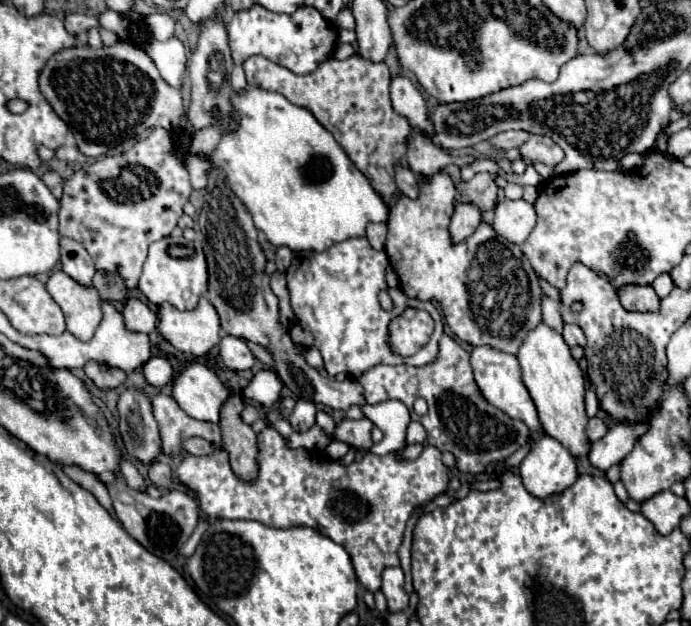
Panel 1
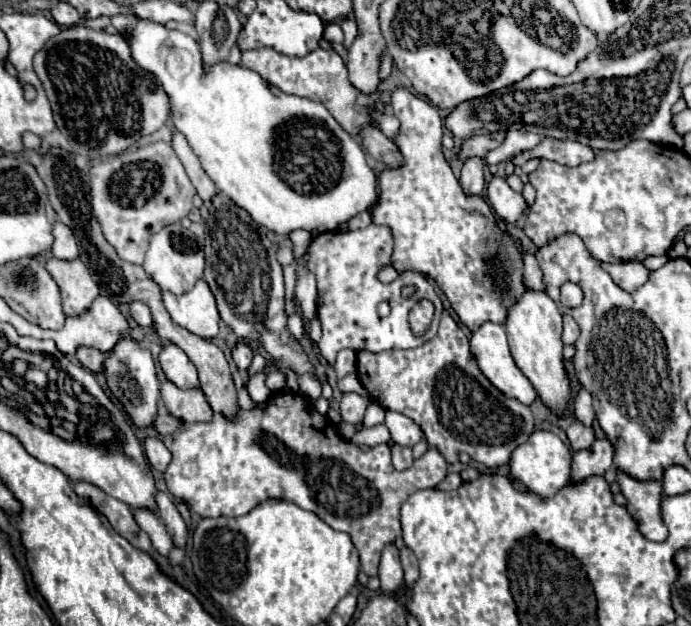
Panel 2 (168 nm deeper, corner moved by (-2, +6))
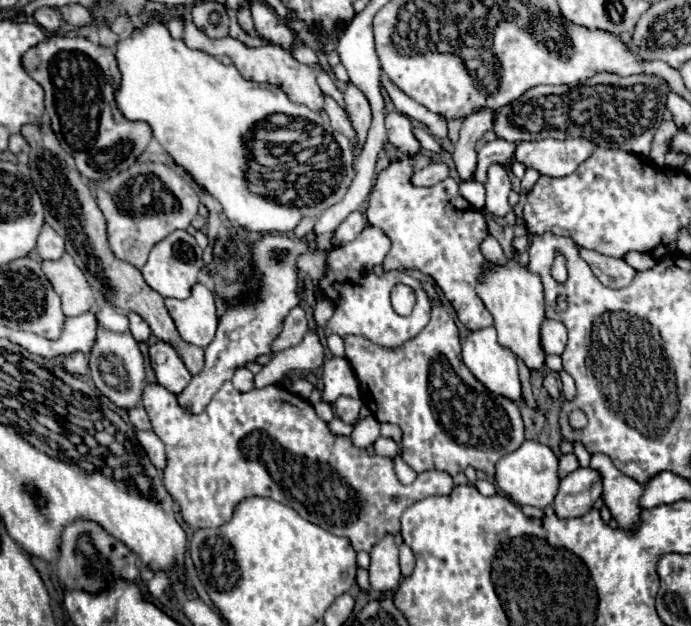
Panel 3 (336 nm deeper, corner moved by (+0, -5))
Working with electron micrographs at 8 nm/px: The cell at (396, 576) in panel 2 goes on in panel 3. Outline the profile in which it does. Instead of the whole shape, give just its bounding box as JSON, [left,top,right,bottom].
[370,534,400,594]

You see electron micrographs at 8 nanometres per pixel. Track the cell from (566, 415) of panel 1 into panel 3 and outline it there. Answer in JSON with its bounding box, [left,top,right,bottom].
[478,260,546,372]

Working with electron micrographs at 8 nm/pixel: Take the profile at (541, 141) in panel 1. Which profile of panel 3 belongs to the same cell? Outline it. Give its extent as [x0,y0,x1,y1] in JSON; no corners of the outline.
[474,140,516,182]

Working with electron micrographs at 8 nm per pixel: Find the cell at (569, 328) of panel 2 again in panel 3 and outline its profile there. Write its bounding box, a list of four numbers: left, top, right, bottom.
[542,320,568,354]

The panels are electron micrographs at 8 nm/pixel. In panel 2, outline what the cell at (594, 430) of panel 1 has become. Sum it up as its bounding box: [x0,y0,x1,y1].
[566,421,594,451]

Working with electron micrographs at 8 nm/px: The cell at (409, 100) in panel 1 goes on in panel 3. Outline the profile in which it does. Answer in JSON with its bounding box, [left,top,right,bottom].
[366,112,494,330]

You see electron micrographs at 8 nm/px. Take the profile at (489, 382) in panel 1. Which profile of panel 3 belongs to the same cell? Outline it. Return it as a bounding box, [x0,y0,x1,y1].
[462,328,522,402]

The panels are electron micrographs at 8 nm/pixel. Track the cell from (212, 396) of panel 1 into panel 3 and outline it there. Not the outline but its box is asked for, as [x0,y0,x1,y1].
[150,342,192,394]

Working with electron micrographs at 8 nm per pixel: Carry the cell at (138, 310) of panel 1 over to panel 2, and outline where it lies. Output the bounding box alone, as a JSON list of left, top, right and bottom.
[130,301,152,327]

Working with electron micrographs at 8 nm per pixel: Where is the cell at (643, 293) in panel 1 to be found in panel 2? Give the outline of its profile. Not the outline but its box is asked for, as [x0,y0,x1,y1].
[600,261,648,291]

